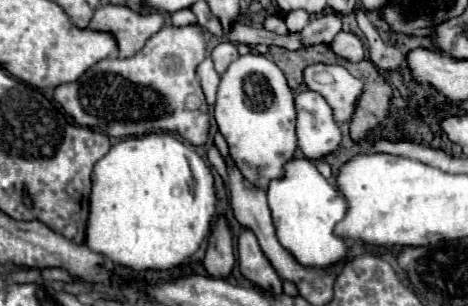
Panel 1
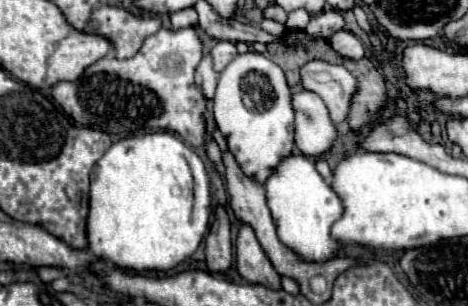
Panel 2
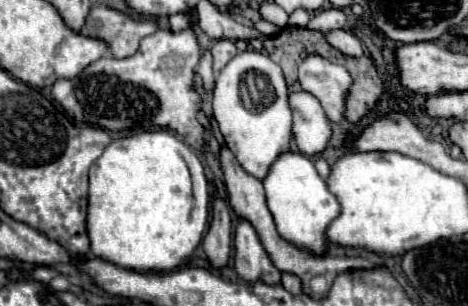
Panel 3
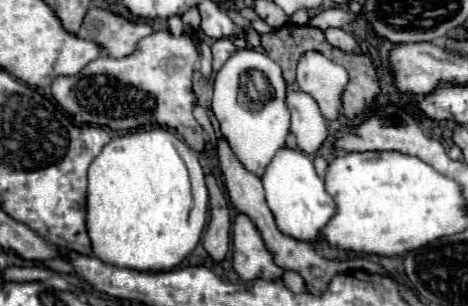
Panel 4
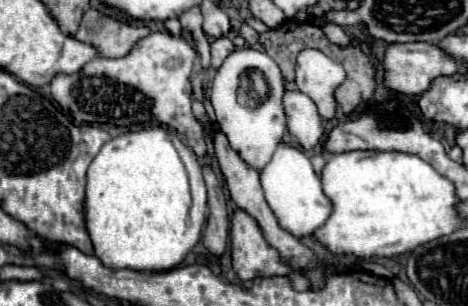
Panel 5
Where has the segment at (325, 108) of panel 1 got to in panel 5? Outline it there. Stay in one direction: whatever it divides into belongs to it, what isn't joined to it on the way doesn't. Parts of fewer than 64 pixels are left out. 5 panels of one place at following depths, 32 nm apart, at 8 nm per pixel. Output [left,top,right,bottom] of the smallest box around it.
[284,90,322,150]

